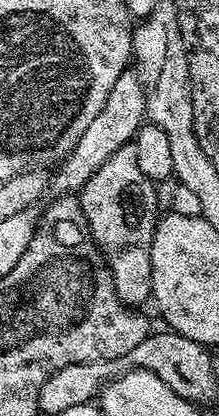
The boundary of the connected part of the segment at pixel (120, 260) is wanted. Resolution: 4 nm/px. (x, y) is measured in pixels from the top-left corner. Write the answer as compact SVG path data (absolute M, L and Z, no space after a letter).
M135 143L122 146L94 170L94 174L84 183L78 193L80 209L88 223L88 232L96 241L96 246L104 258L120 301L129 306L144 306L152 295L152 243L156 233L158 209L156 206L156 184L142 174L138 167L138 150Z

